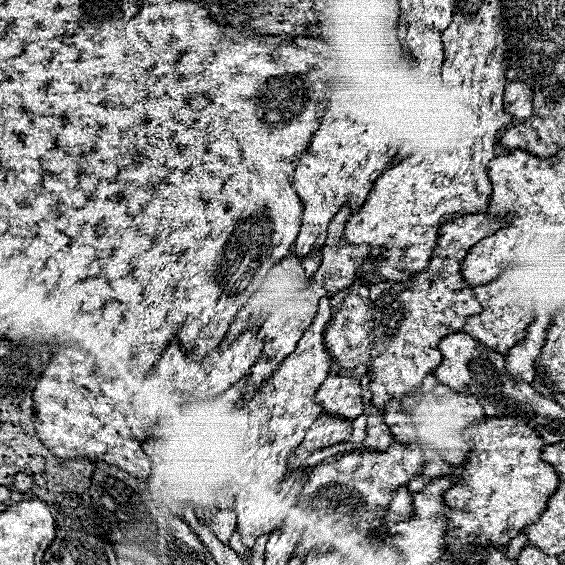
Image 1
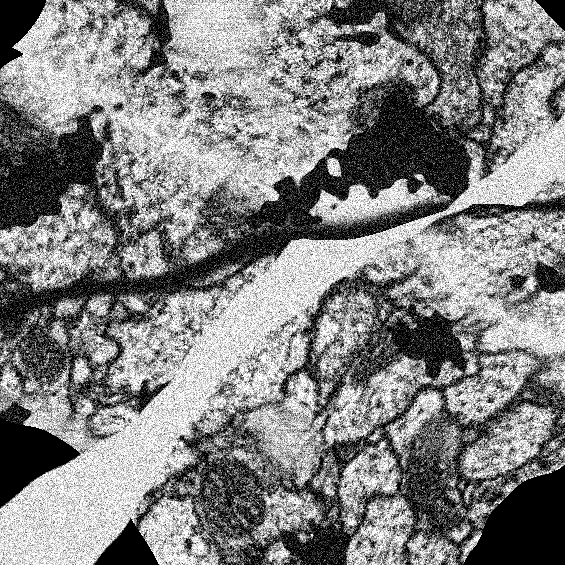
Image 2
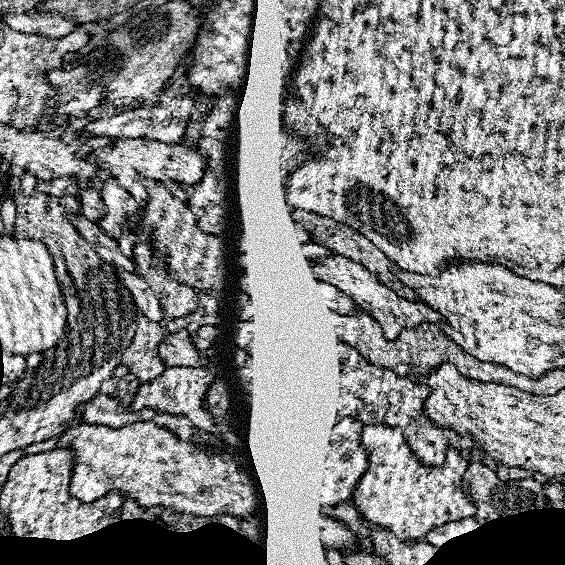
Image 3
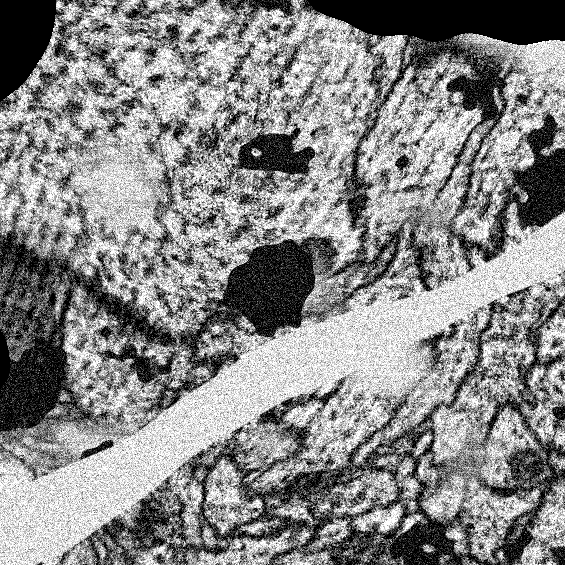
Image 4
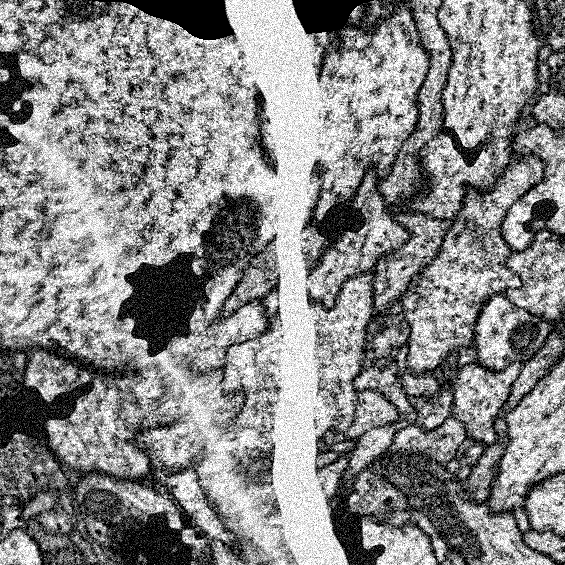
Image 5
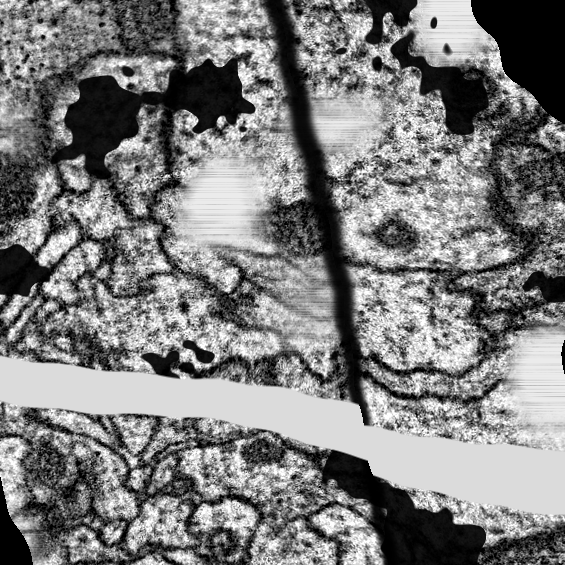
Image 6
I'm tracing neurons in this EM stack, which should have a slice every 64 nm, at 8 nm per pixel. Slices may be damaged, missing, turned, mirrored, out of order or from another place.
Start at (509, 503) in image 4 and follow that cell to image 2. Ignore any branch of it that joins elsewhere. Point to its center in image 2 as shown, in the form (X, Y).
(373, 471)

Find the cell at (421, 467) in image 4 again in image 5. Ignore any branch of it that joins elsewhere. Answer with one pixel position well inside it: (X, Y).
(418, 386)

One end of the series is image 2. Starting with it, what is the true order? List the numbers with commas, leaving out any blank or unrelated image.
2, 1, 6, 5, 3, 4

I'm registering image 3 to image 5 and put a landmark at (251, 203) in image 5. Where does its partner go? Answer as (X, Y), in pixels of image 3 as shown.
(398, 231)

